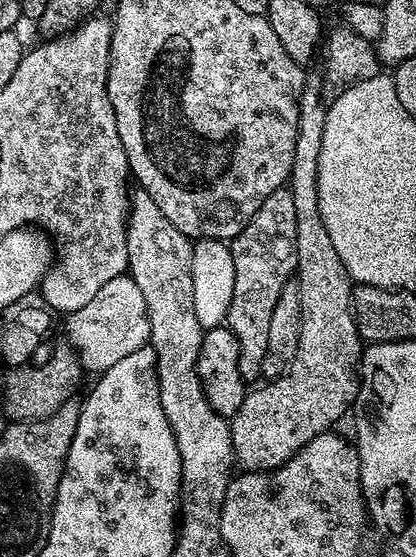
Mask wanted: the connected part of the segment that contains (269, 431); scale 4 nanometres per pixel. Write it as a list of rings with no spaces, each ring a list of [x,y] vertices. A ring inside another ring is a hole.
[[[308,75],[299,99],[299,122],[297,124],[297,146],[293,154],[293,166],[289,187],[293,194],[293,211],[297,218],[297,262],[295,270],[301,298],[301,338],[297,342],[297,354],[289,366],[286,376],[260,383],[252,387],[241,402],[241,410],[230,417],[231,437],[235,451],[235,464],[248,472],[272,472],[281,467],[301,446],[314,436],[330,432],[343,415],[352,411],[359,393],[361,357],[365,347],[355,325],[355,314],[351,311],[351,289],[353,282],[341,262],[341,257],[329,239],[325,222],[321,222],[321,206],[317,202],[317,158],[321,154],[321,134],[325,134],[327,104],[321,91],[318,75]]]

